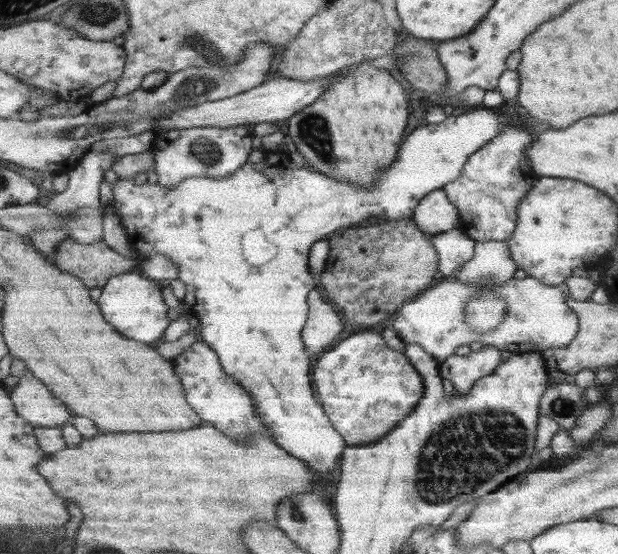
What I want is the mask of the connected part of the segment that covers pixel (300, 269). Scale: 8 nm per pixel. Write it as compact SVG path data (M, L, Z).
M475 107L475 108L468 108L468 109L462 109L459 110L457 109L455 113L447 116L443 122L437 123L437 124L427 124L427 126L421 126L421 128L415 128L413 130L408 138L404 140L404 142L401 142L398 144L398 155L396 156L396 160L394 160L389 166L386 166L384 170L380 170L378 172L378 180L374 182L374 184L366 184L366 186L359 186L357 188L358 184L352 184L352 182L335 182L335 180L331 180L331 178L327 178L325 174L321 174L321 172L313 172L313 170L307 170L307 168L299 168L299 166L296 166L289 160L287 152L283 154L283 151L278 151L281 152L281 154L273 154L265 153L265 157L263 157L263 160L260 163L252 164L252 163L247 163L243 168L240 168L237 172L234 172L233 174L230 174L229 176L221 176L221 177L207 177L207 176L188 176L179 186L174 186L174 188L169 188L168 186L161 186L158 182L149 184L146 183L146 181L143 178L120 178L113 183L113 208L117 211L117 214L122 218L122 223L126 226L126 229L128 230L128 235L129 238L132 240L131 244L135 246L135 249L138 250L138 253L140 254L141 257L148 259L149 257L152 257L154 254L164 254L167 255L176 265L179 265L180 268L180 275L179 279L181 279L187 287L187 292L186 292L186 299L183 300L182 302L187 305L192 312L192 315L197 314L198 320L201 320L201 324L199 324L199 330L200 330L200 336L203 341L205 341L211 348L216 349L217 354L220 356L220 361L222 364L222 367L225 369L225 372L228 373L229 376L232 376L233 378L237 379L237 382L239 384L242 384L249 392L252 394L252 397L256 400L256 407L258 408L258 417L262 422L264 422L268 428L271 428L273 430L274 434L274 440L278 445L280 445L281 448L284 448L285 451L291 455L297 457L299 460L303 460L305 464L309 464L311 466L311 470L313 470L313 474L319 475L319 480L322 483L329 483L330 481L330 474L337 468L337 458L342 457L344 455L346 446L348 445L348 442L344 439L344 436L335 430L333 428L333 424L331 424L331 420L329 420L329 417L327 414L325 414L325 410L323 410L323 405L320 403L317 397L317 393L315 392L315 389L313 389L313 382L312 382L312 371L311 368L311 360L309 360L309 350L306 348L305 344L303 344L303 336L301 336L302 331L305 328L305 325L308 322L309 318L309 311L310 311L310 306L308 303L308 296L309 292L315 288L315 280L317 280L318 276L313 276L311 268L309 268L309 256L311 254L311 248L315 244L315 242L319 242L322 240L328 240L329 236L332 234L332 232L335 232L336 230L339 230L341 227L350 227L353 224L359 224L359 222L363 222L365 218L371 218L371 216L382 216L383 218L387 220L399 220L401 218L411 218L414 207L417 206L417 203L420 202L420 200L428 194L428 192L431 191L436 191L437 189L441 189L443 186L445 186L446 183L451 182L452 180L455 180L461 172L461 169L463 168L464 162L467 160L467 157L472 153L475 152L478 148L481 148L483 144L486 142L489 142L489 139L492 139L494 136L497 136L497 133L505 126L505 125L513 125L512 123L508 123L508 120L506 120L503 116L499 116L499 114L495 114L493 110L481 108L481 107Z

